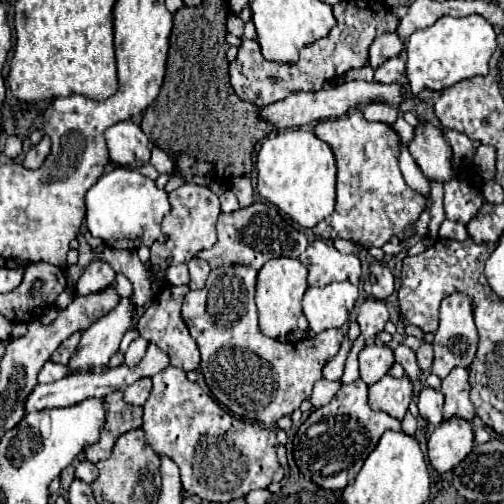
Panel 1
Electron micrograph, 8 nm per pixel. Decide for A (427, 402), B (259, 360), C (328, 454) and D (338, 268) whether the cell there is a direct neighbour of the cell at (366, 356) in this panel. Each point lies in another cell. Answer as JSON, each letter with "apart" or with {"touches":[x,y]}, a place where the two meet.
{"A":"apart","B":"apart","C":{"touches":[364,382]},"D":"apart"}

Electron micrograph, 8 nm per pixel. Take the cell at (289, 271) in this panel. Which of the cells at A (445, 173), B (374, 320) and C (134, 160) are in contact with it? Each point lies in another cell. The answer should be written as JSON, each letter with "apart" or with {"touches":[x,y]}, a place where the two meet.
{"A":"apart","B":"apart","C":"apart"}

